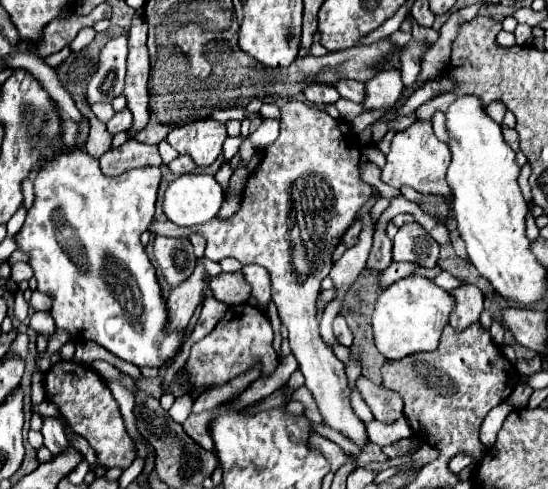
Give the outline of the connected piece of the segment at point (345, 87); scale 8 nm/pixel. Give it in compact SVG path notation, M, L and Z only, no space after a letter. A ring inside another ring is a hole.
M338 81L336 89L344 99L350 99L354 103L364 101L364 85L358 83L358 81Z

